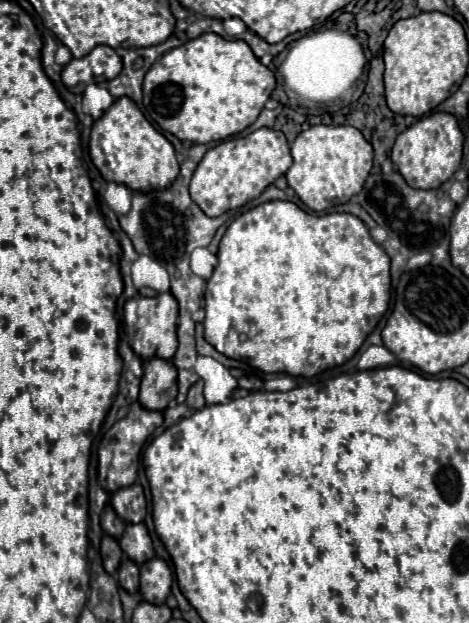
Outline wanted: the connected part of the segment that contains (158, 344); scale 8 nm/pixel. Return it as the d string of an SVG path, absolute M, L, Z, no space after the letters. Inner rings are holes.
M172 294L154 296L154 298L142 298L136 296L126 302L124 306L124 322L128 332L128 344L136 352L136 356L144 362L152 358L172 360L178 348L176 340L176 318L178 318L178 304Z

